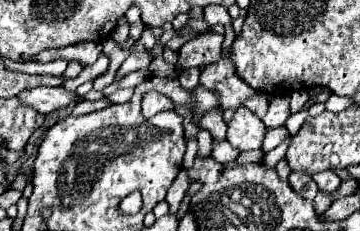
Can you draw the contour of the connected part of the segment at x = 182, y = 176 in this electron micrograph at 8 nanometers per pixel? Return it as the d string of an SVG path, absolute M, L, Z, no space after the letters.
M182 168L166 195L166 201L169 203L169 214L172 215L178 212L188 187L187 171L185 168Z

